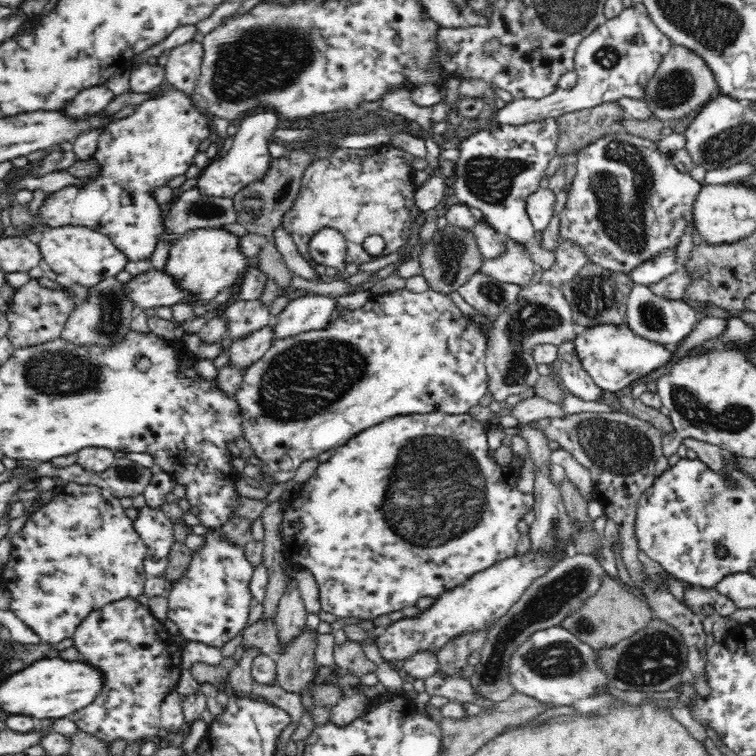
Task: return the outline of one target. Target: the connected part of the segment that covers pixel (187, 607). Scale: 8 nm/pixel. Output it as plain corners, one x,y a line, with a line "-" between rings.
213,529
207,536
200,539
202,547
193,552
190,568
186,576
174,586
168,587
168,618
178,625
180,634
186,640
203,642
206,645
222,648
226,646
237,634
246,626
248,620
248,605
253,601
249,591
249,582
251,581
253,570
246,557
242,546
228,544
217,529

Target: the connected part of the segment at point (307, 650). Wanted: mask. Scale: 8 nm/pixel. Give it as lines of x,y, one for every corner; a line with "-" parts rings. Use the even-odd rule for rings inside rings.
306,628
288,648
279,655
277,662
276,684
282,689
298,693
306,691
317,680
318,670
314,649
320,638
310,635

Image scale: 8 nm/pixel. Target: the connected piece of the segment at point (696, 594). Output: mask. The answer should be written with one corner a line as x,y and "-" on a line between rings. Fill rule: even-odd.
684,586
681,603
702,618
707,616
727,617
737,606
718,590
699,586

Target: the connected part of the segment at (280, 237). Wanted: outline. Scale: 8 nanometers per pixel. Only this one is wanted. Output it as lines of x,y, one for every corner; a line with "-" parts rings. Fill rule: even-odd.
278,226
274,230
274,239
276,239
276,247
280,249
280,253
282,253
287,267
296,276
300,276
306,282
312,282
312,280
318,282
320,280
320,273
302,257
290,235
281,226

